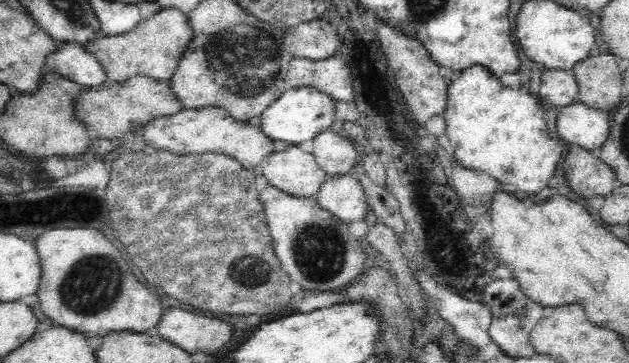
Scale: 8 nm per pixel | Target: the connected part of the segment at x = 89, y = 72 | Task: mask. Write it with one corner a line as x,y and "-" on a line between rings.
65,41
45,57
47,70
54,71
80,86
94,87
106,83
105,70
98,59
83,45

